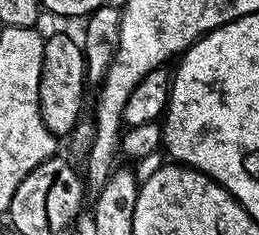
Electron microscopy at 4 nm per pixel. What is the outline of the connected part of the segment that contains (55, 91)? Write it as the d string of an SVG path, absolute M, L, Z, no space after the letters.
M63 32L48 35L44 42L43 64L40 65L39 112L44 126L54 137L68 137L81 120L85 81L85 55L82 45Z

